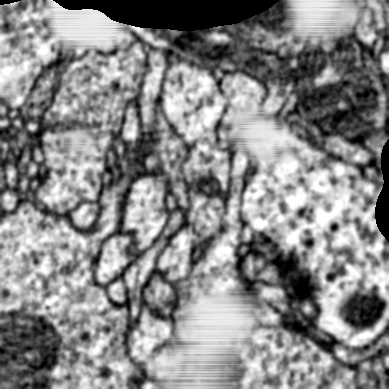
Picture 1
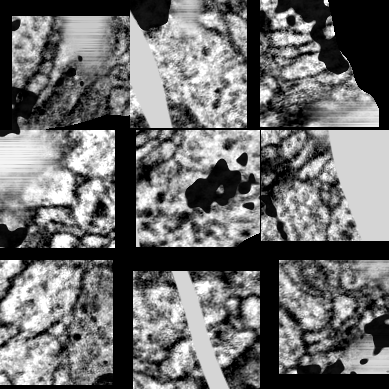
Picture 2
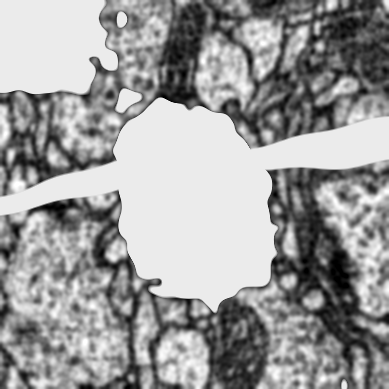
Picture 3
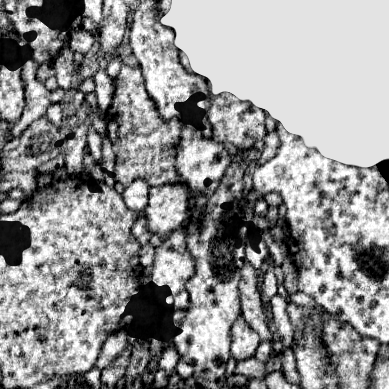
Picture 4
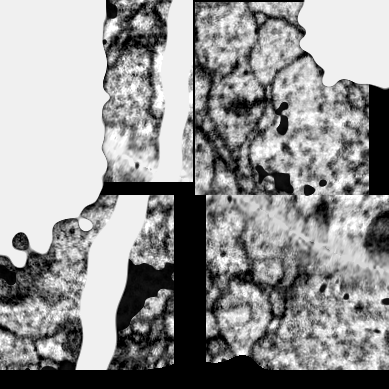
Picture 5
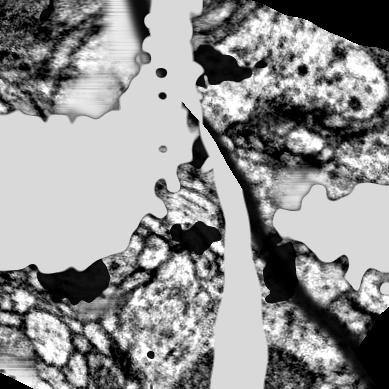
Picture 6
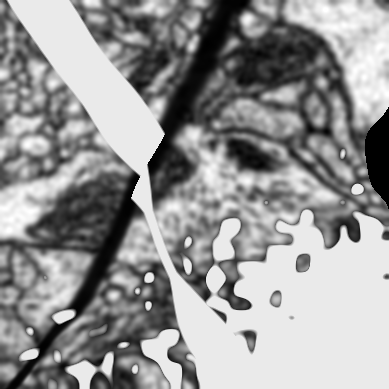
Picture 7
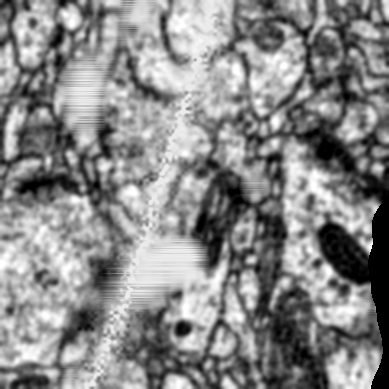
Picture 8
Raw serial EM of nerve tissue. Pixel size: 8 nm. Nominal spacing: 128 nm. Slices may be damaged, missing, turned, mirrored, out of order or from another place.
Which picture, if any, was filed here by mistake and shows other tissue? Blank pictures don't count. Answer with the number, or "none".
7

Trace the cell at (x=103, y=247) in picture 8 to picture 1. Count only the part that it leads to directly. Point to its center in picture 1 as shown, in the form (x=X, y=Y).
(x=39, y=333)

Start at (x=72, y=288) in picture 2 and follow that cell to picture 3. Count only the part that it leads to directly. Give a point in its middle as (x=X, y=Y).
(x=222, y=84)

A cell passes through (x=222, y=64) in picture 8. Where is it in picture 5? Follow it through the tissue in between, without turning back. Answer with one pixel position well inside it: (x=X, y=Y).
(x=236, y=101)

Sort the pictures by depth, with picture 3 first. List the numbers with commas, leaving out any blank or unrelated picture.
3, 6, 1, 5, 2, 4, 8

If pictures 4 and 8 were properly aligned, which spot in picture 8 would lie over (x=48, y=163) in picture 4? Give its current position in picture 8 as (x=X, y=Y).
(x=32, y=155)

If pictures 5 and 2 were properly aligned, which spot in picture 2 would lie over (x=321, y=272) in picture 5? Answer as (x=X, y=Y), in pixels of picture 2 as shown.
(x=307, y=188)

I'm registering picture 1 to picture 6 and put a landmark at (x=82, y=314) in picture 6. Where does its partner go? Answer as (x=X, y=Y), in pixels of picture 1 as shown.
(x=8, y=197)

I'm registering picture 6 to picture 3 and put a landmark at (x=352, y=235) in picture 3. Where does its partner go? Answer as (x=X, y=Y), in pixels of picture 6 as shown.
(x=288, y=76)

